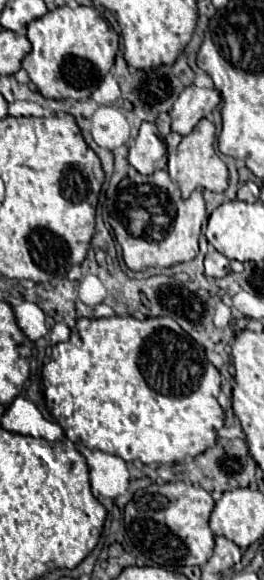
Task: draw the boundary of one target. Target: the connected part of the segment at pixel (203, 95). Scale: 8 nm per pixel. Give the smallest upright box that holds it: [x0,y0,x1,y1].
[170,85,220,135]

